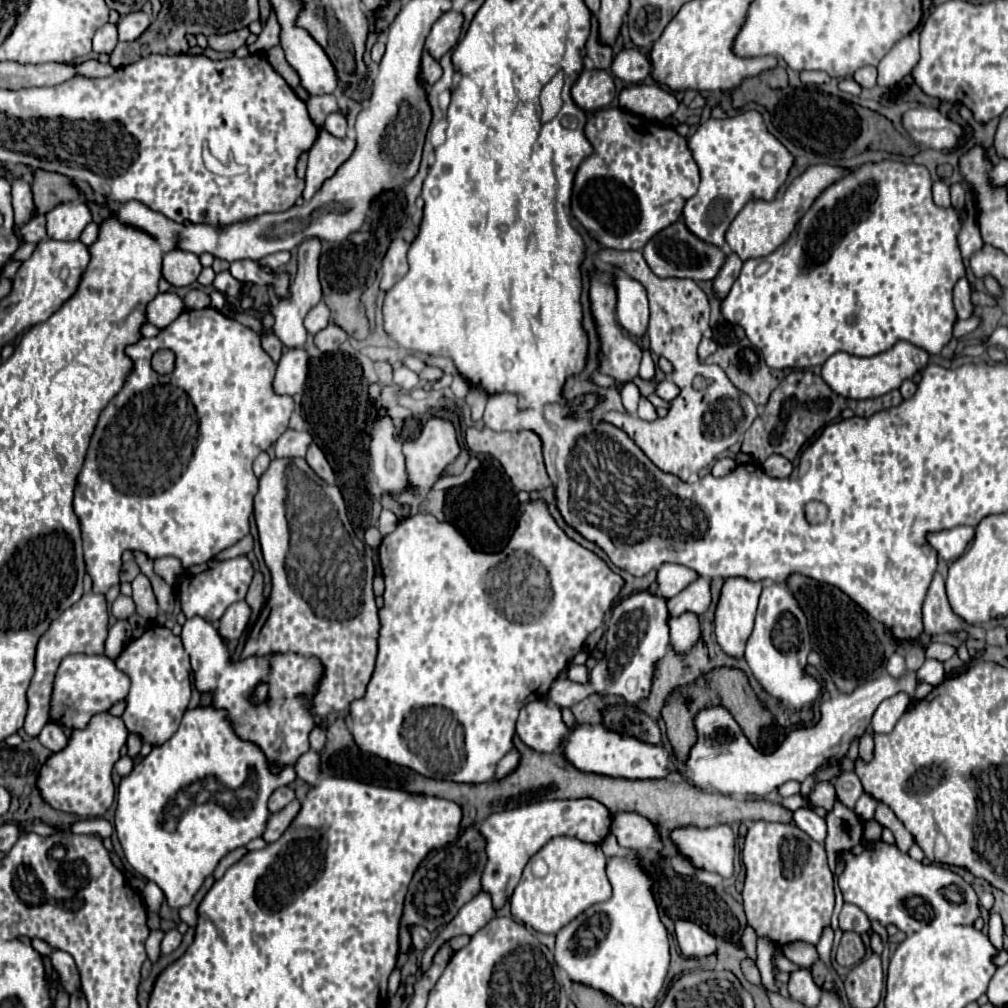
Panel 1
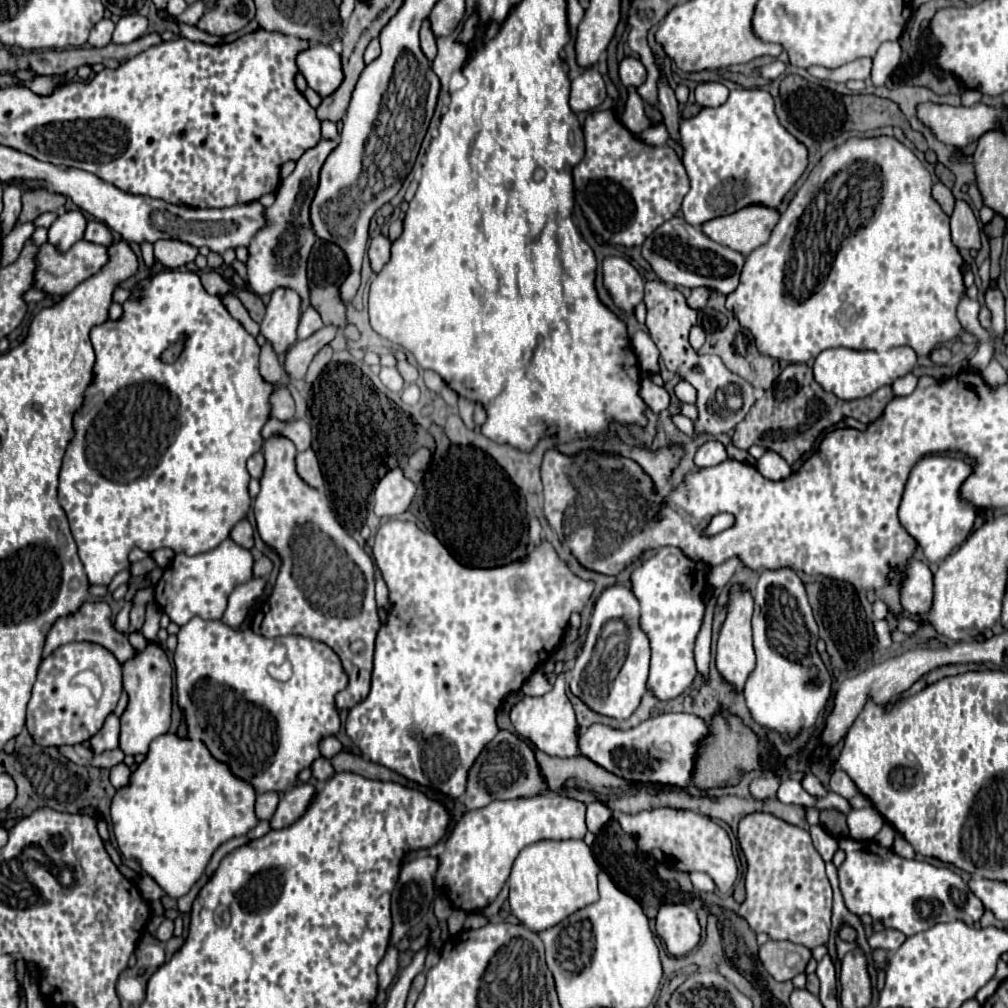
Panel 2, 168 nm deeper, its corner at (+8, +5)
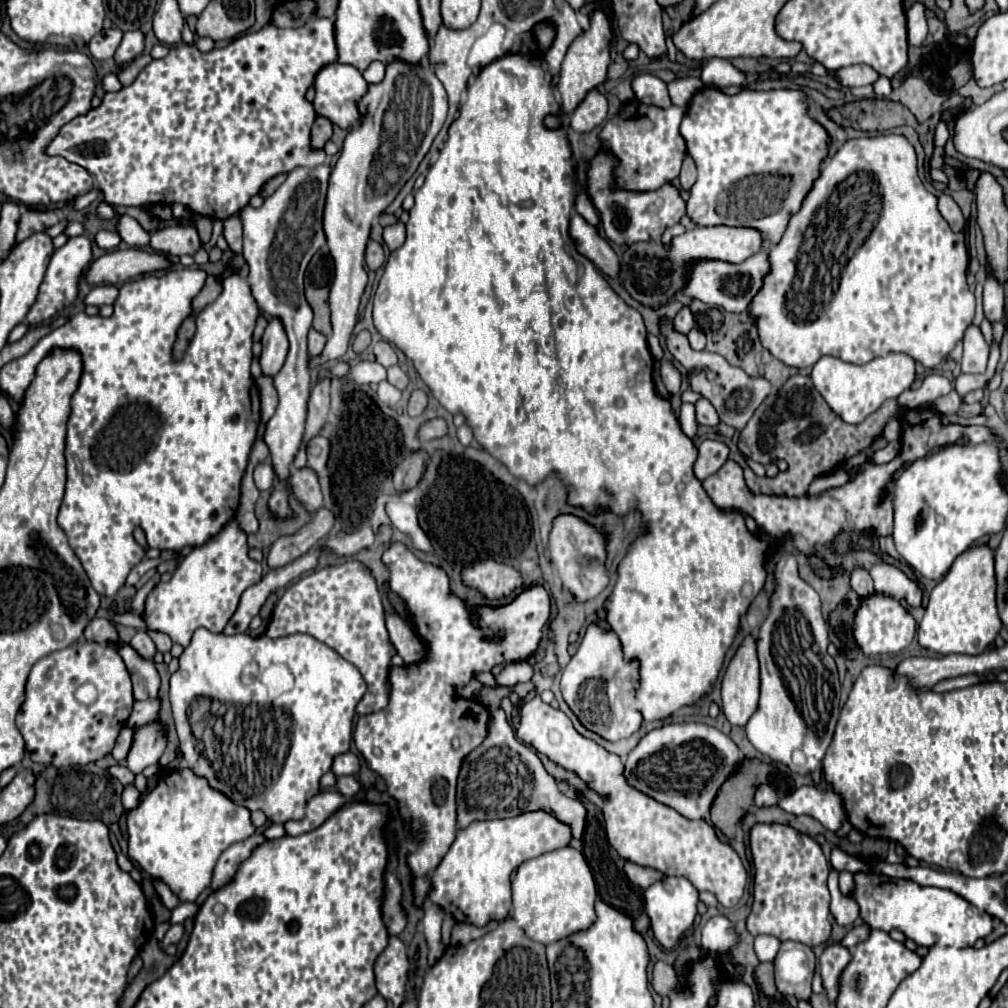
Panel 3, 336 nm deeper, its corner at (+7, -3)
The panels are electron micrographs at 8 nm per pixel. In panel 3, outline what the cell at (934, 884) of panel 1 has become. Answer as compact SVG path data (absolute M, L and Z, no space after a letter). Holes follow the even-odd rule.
M855 877L853 897L861 907L861 917L865 919L865 923L871 929L883 929L883 931L901 929L909 939L913 939L917 945L923 945L923 947L933 947L935 943L941 943L941 941L953 943L957 947L971 947L977 939L985 939L993 931L993 917L981 915L963 897L959 897L953 891L947 891L947 889L923 887L923 885L917 885L915 881L907 881L907 879L883 883L881 877Z

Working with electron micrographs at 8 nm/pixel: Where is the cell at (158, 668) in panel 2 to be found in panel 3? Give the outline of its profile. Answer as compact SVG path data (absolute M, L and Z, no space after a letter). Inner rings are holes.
M151 721L135 729L135 741L127 757L127 767L133 773L141 773L145 767L157 765L163 751L165 751L163 727L159 725L159 721Z

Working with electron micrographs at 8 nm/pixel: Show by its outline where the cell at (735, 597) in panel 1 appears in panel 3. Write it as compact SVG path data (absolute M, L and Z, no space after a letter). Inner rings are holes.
M747 637L731 659L721 683L721 697L727 721L745 727L759 707L759 661L753 637Z

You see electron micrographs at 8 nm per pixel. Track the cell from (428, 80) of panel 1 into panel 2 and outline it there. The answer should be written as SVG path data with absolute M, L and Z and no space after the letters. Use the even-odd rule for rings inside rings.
M424 21L422 29L420 29L420 47L422 47L426 59L434 61L434 57L436 57L436 39L430 33L430 23L428 21Z

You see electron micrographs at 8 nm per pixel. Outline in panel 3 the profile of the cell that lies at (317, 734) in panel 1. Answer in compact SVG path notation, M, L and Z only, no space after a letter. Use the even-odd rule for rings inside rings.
M353 753L339 755L339 757L335 757L335 761L333 761L333 773L335 773L337 777L341 777L341 775L359 775L359 769L361 769L359 759L357 759L357 755L353 755Z

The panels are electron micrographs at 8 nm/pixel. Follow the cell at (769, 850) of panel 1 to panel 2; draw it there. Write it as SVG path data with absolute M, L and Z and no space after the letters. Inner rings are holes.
M750 813L738 825L738 841L746 857L748 869L744 877L746 897L740 905L740 917L744 917L754 933L766 933L770 939L792 941L814 949L824 945L830 935L830 911L832 911L832 889L824 871L824 861L818 857L810 841L810 833L802 827L790 825L770 813Z

